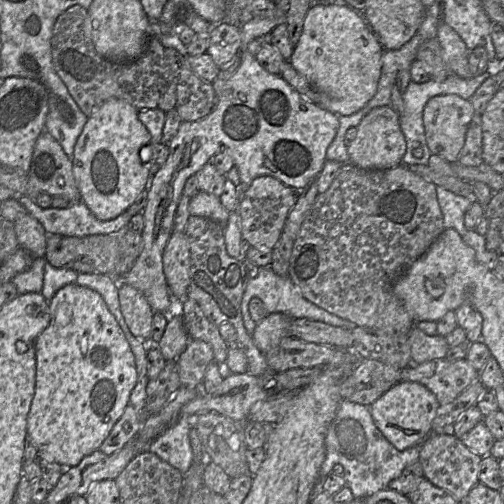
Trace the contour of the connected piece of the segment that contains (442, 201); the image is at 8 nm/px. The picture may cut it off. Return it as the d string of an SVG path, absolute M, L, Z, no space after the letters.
M441 186L436 187L436 193L445 229L453 228L463 236L468 231L464 224L464 216L473 200L456 195Z

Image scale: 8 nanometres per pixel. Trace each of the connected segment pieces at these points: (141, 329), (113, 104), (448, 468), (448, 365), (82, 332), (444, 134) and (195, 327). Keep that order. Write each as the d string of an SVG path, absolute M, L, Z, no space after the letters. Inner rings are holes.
M128 284L119 285L118 296L121 312L131 333L141 340L149 339L155 312L145 296Z
M108 99L88 117L76 141L73 152L73 174L82 202L99 220L111 220L121 215L146 188L152 163L142 162L139 151L143 146L150 143L151 135L140 122L138 113L139 110L125 100Z
M430 433L423 441L419 462L424 477L433 485L449 492L457 501L464 499L479 481L482 457L470 450L457 436L445 433Z
M435 359L411 364L401 372L401 381L418 382L426 386L441 405L451 403L473 382L479 379L477 371L466 359L449 361Z
M76 283L68 284L59 289L49 301L49 310L50 323L36 339L35 394L27 417L27 436L37 449L38 459L55 462L62 467L74 467L77 466L85 456L99 450L114 424L119 420L129 404L130 394L137 381L135 357L117 320L108 309L102 296L95 290L79 286Z
M457 95L429 99L423 110L423 125L430 152L451 164L457 162L474 114L470 101Z
M187 298L183 304L184 325L190 339L202 340L208 343L214 353L214 361L224 367L229 345L219 332L219 326L212 323L202 312L197 302Z

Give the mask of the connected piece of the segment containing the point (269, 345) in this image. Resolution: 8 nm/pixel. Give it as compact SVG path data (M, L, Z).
M279 312L268 314L256 324L252 339L257 348L266 353L277 347L280 341L289 335L292 318Z

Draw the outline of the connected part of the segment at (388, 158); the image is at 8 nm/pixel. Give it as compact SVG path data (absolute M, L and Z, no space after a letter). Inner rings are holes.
M390 106L372 109L357 126L355 138L348 144L349 162L366 170L387 170L402 164L406 140L398 113Z

